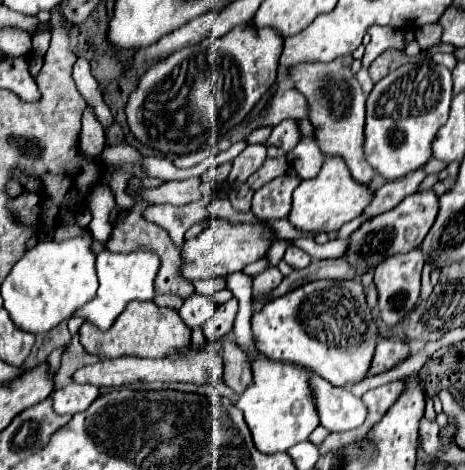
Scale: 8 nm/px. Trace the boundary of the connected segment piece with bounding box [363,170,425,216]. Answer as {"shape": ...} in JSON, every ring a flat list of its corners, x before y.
{"shape":[[415,170,399,180,391,180,387,182,385,186,381,186,377,192,375,192,375,198,373,202,363,210,363,216,377,216,377,214,383,214,391,208,395,208,405,196,417,192,417,186,421,184,421,180,425,178,425,172,423,170]]}

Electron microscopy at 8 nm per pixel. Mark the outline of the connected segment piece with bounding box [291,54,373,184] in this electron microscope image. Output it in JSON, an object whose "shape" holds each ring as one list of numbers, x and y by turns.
{"shape":[[339,56,327,64,299,64,291,68,291,78,295,88,303,92,309,100,311,122,315,126,315,136,319,148,327,156,343,156,349,172,363,184,369,184,373,178,373,168,365,160,365,94,351,72,353,56]]}

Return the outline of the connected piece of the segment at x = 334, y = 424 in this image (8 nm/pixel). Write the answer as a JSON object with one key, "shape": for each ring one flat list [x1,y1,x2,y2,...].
{"shape":[[307,370,307,374,319,420,329,432,353,430,365,422,367,408,361,398,355,398,347,388,329,384,311,370]]}

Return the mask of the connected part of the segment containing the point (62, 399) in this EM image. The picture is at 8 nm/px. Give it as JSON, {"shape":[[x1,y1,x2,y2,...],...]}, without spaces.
{"shape":[[75,384,57,390,51,394,53,408,59,414,77,414,91,406,91,402,99,396,99,388,93,384]]}

